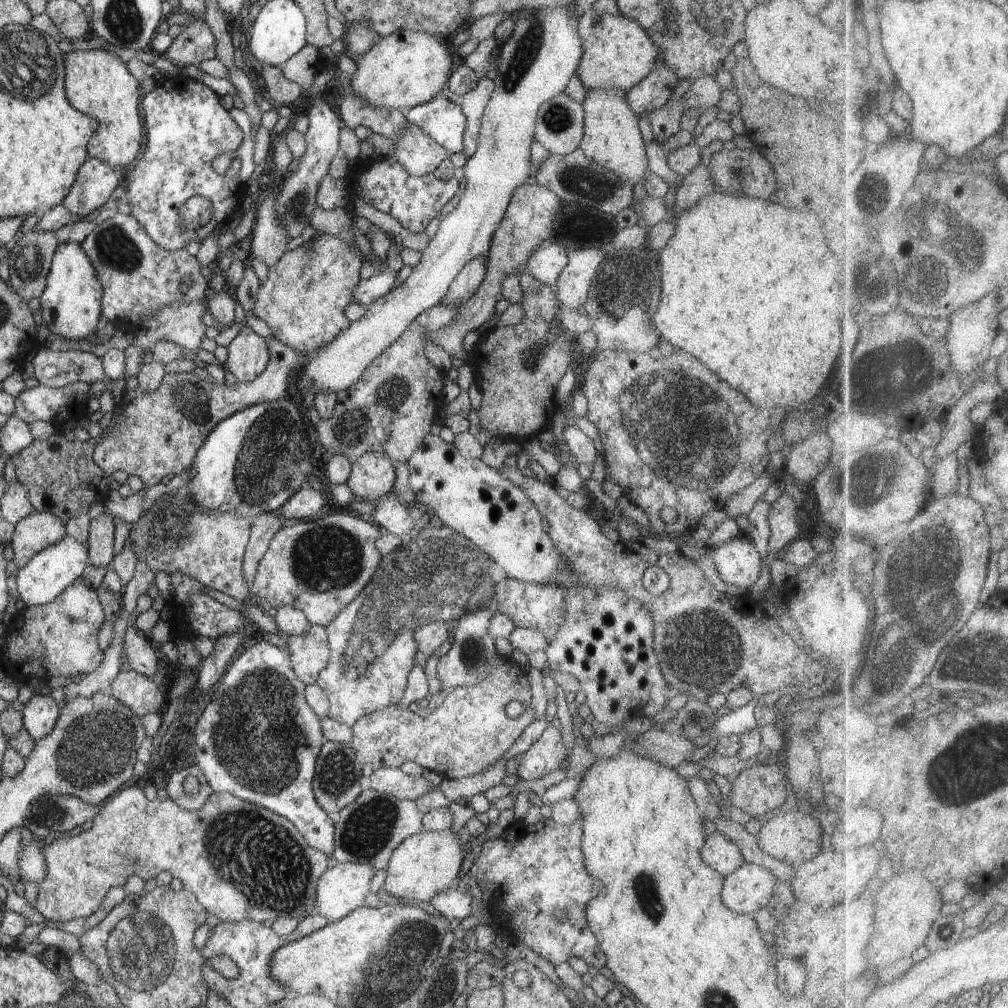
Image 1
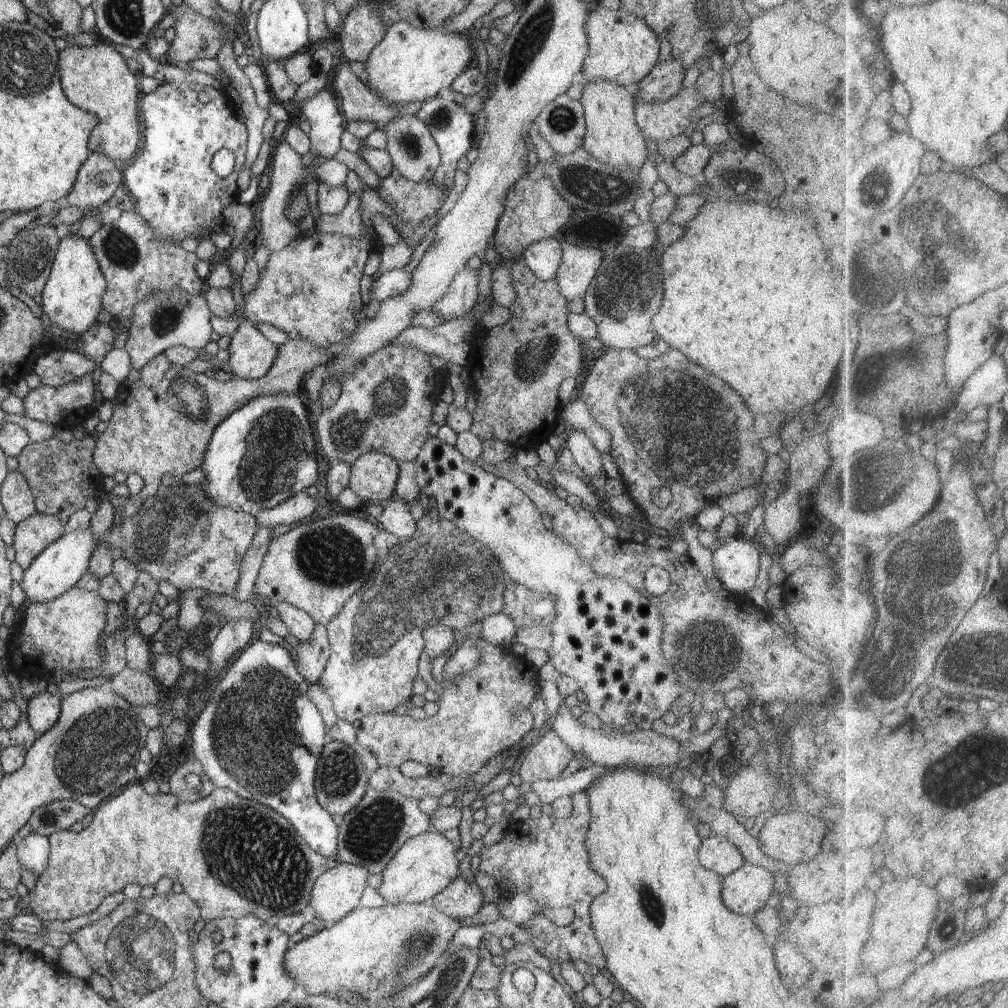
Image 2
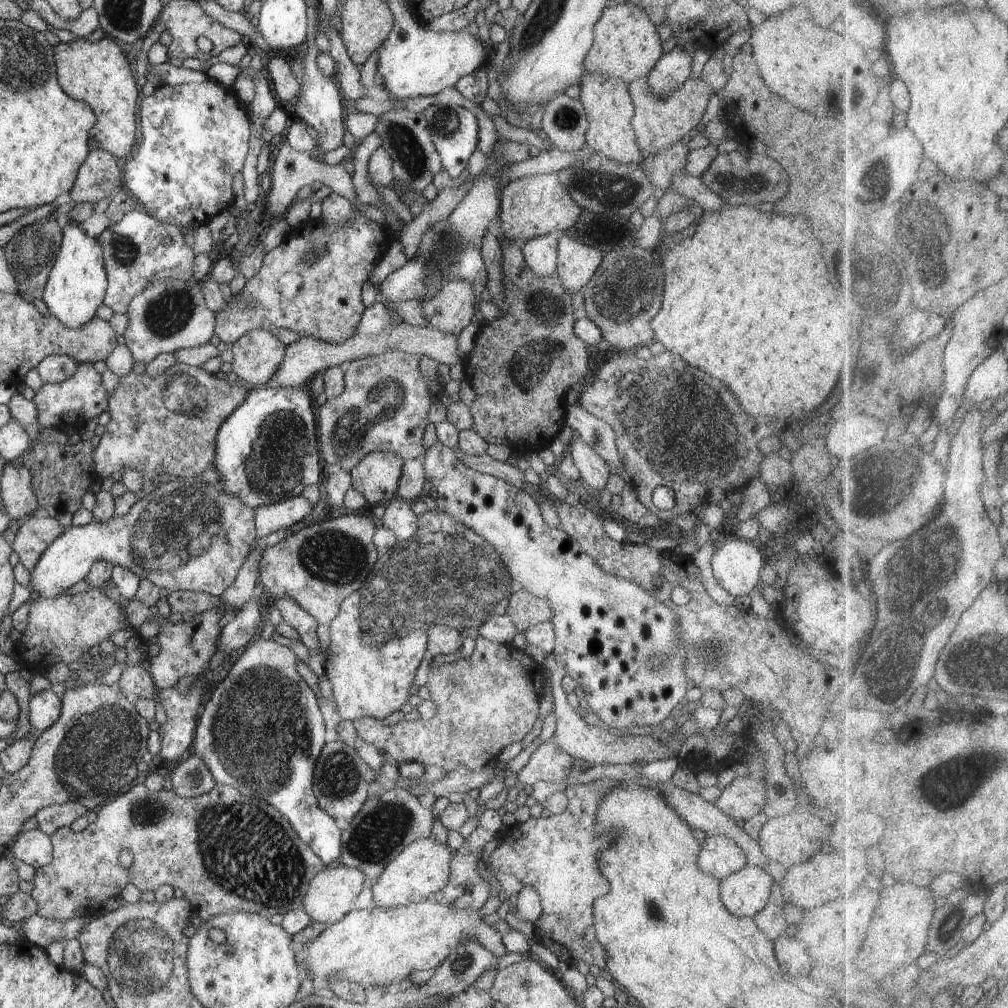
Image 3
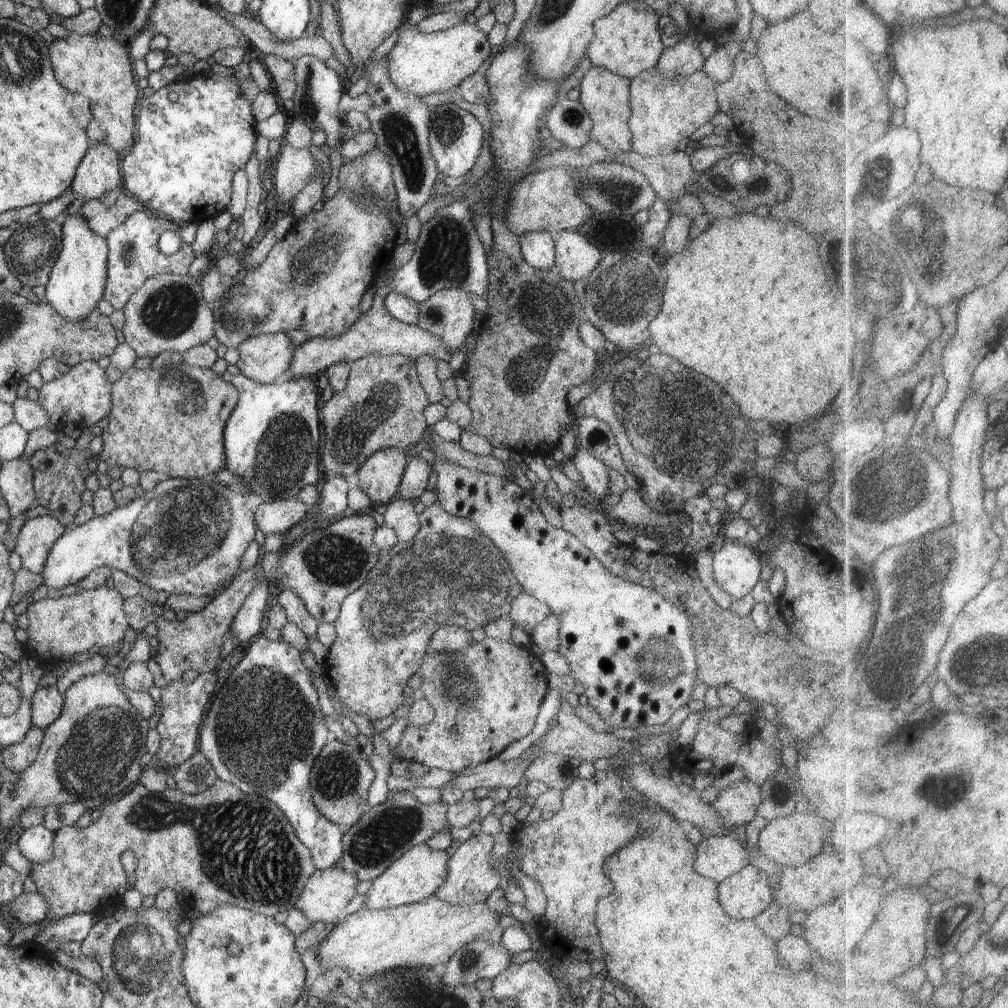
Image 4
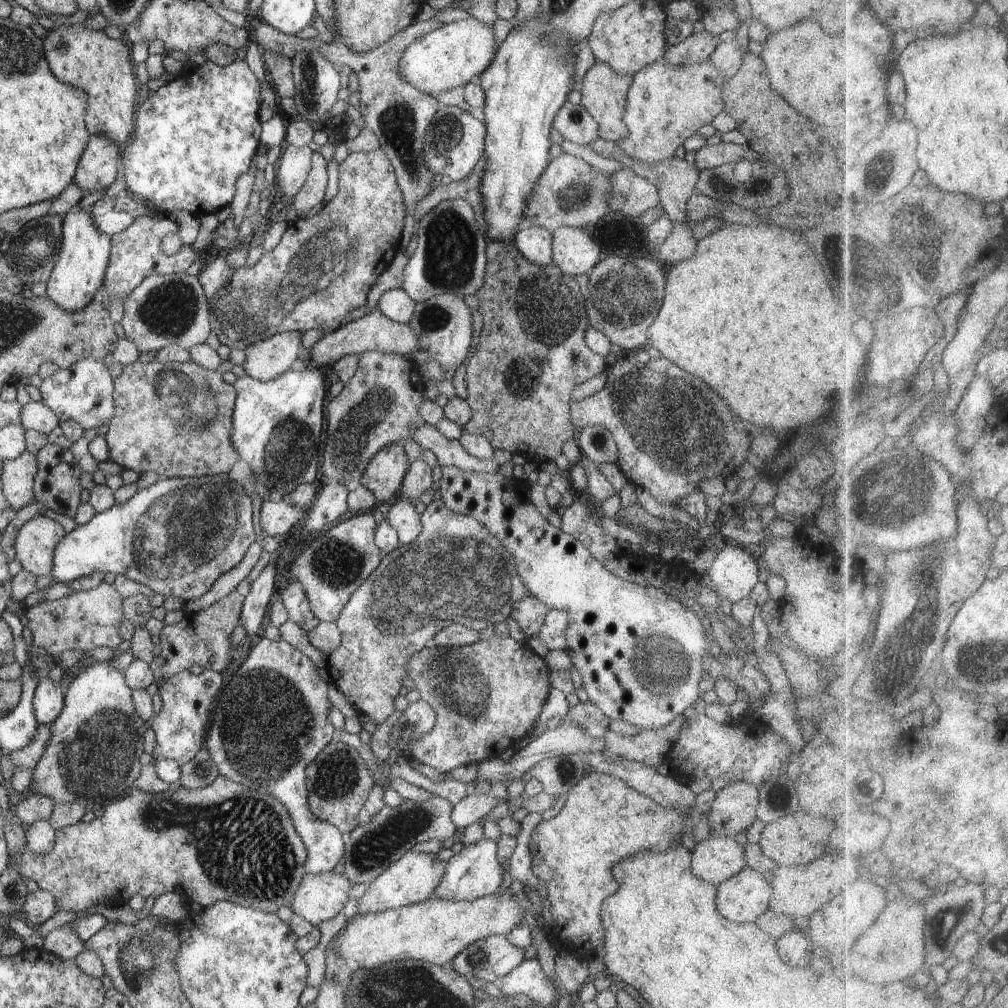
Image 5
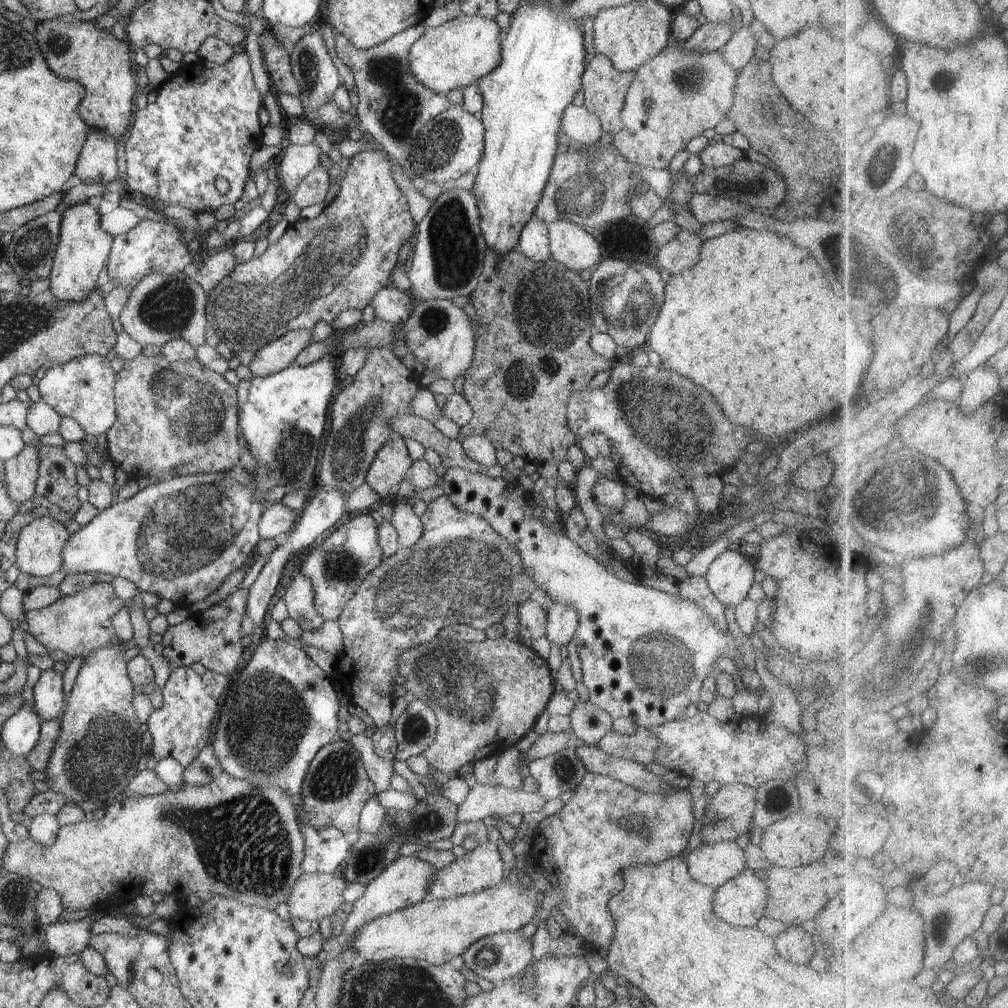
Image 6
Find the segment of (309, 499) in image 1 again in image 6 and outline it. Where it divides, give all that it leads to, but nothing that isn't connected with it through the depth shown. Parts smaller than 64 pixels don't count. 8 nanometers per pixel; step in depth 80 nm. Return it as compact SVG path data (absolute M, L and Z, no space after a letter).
M282 502L270 503L263 510L259 522L259 535L262 539L276 538L278 534L289 534L294 528L299 514Z

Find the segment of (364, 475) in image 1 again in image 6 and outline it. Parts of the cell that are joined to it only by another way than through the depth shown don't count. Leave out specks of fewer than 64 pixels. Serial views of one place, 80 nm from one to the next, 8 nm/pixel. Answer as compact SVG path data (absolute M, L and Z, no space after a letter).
M394 433L389 441L378 449L365 476L365 482L374 489L382 502L387 502L397 497L399 484L409 476L412 463L403 438Z

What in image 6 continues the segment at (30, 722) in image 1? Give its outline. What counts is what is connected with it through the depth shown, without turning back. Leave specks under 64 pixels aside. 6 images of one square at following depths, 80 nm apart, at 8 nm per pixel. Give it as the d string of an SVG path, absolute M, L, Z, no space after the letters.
M54 669L42 671L33 687L33 709L42 721L54 720L61 716L66 706L63 691L63 675Z

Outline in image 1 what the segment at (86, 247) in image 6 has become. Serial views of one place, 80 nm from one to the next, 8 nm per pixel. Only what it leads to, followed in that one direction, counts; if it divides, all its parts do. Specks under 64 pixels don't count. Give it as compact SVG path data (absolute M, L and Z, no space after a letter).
M79 243L59 244L45 280L44 292L39 296L40 312L49 332L68 340L89 340L97 332L102 295L101 282Z

